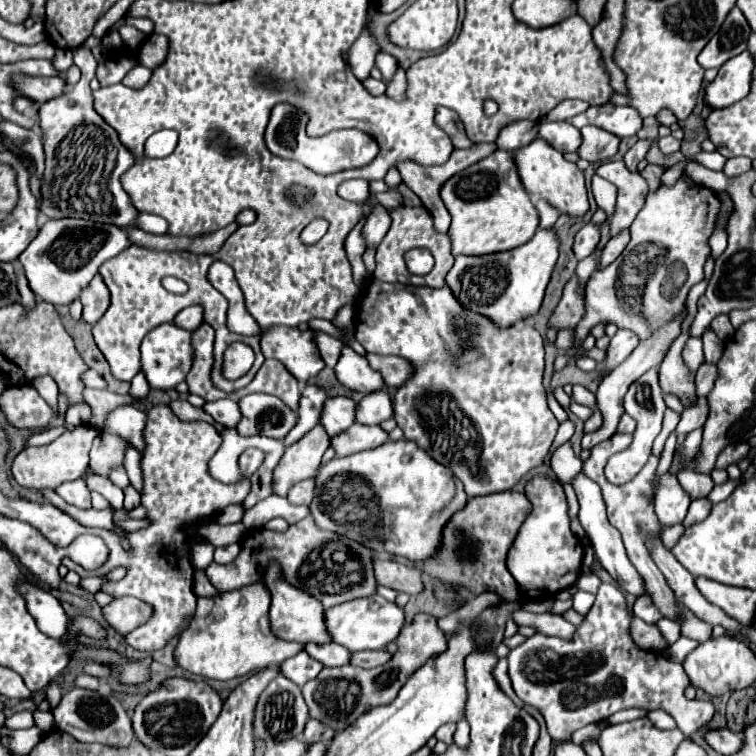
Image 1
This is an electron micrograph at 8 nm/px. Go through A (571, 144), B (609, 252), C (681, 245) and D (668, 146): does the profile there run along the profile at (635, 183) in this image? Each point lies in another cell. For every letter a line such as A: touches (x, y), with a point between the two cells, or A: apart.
A: apart
B: touches (618, 234)
C: touches (638, 211)
D: apart

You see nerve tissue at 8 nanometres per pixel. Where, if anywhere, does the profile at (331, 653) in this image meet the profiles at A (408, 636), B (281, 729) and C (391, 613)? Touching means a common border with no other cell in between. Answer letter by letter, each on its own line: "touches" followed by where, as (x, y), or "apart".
A: touches (336, 666)
B: apart
C: touches (342, 646)

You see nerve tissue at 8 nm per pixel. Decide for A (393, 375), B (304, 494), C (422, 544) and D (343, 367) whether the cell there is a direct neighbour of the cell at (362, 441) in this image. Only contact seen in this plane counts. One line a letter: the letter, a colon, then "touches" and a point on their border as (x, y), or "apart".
A: apart
B: apart
C: touches (361, 450)
D: apart

